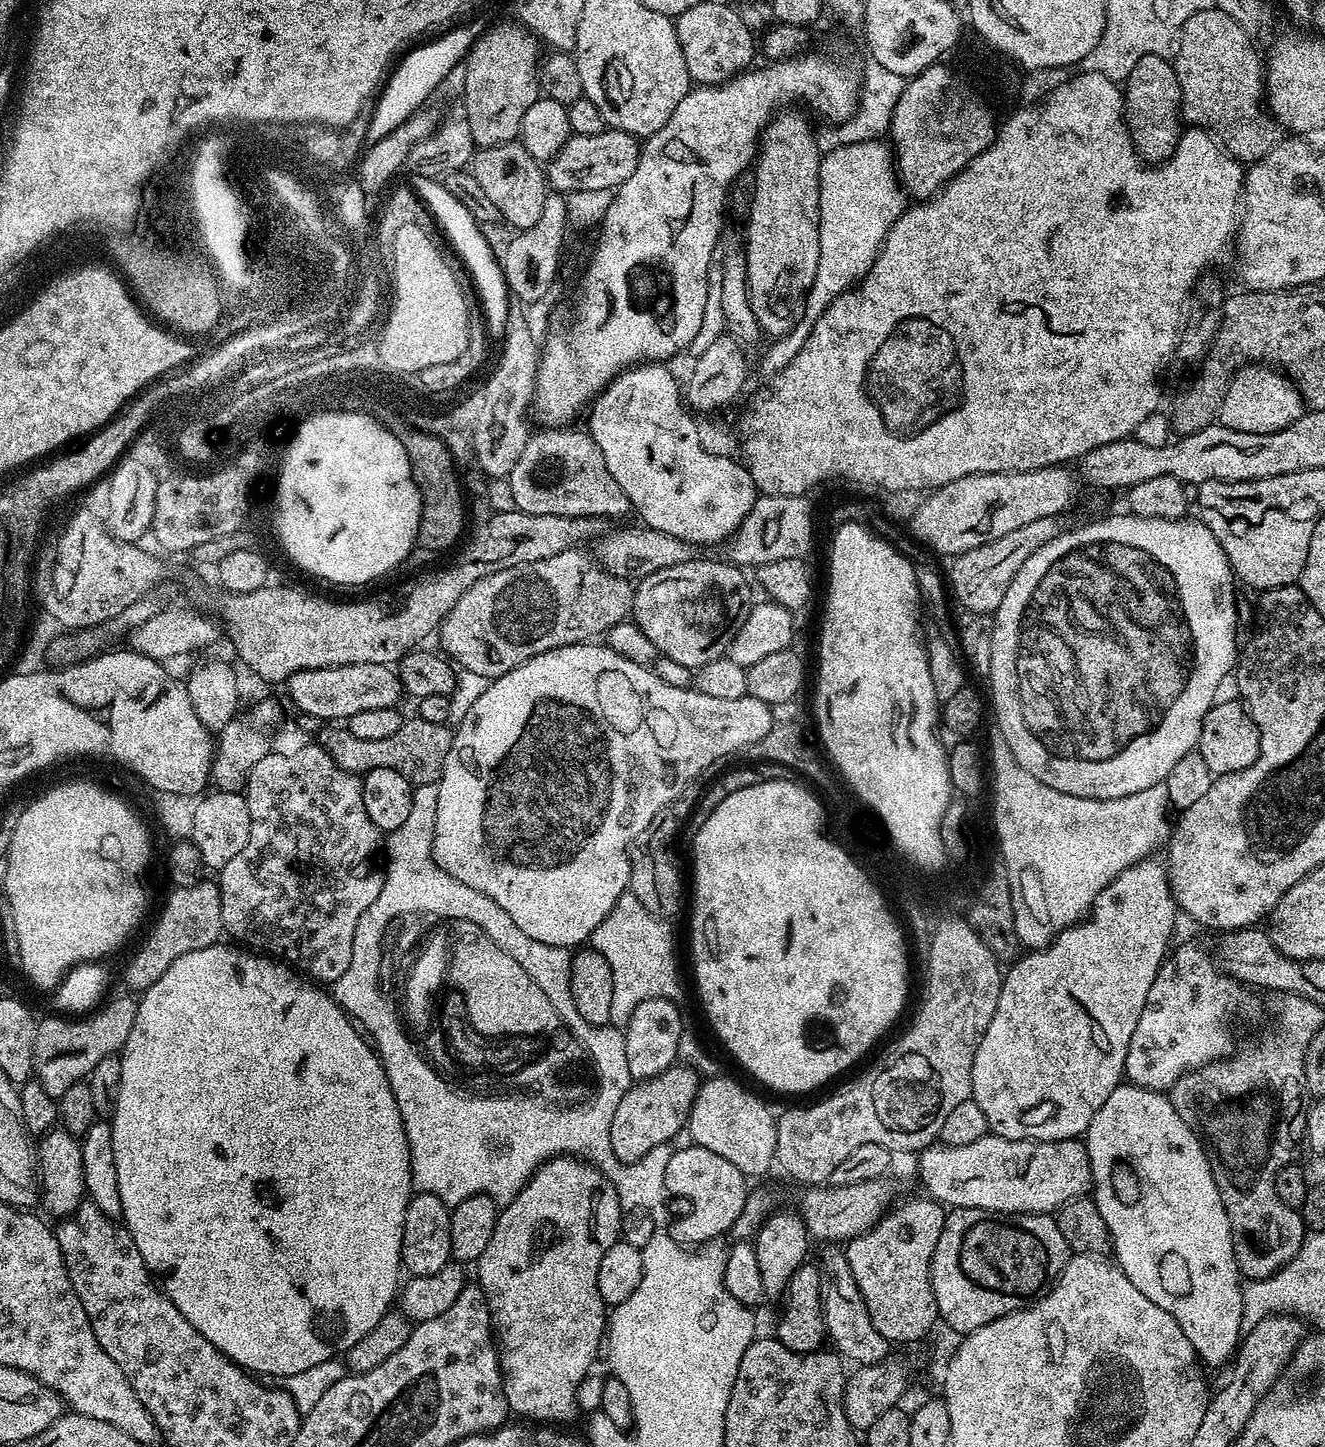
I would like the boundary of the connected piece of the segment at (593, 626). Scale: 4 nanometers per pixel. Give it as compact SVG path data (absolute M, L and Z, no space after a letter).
M571 548L562 554L554 554L554 558L542 558L538 562L522 562L518 566L486 574L486 578L474 582L474 586L470 586L470 590L454 602L438 629L440 644L444 647L442 652L463 671L495 678L546 650L567 644L587 644L603 637L615 624L629 619L633 591L633 585L625 577L607 572L601 568L595 555L588 553L587 556L580 548Z

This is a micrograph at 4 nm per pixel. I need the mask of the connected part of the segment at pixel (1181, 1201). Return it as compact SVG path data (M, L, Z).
M1122 1082L1115 1088L1109 1098L1102 1104L1101 1109L1094 1114L1090 1126L1084 1135L1085 1148L1088 1154L1088 1161L1091 1164L1092 1176L1092 1199L1102 1214L1102 1219L1109 1228L1111 1251L1114 1253L1115 1263L1162 1310L1166 1310L1178 1322L1182 1328L1182 1334L1190 1338L1190 1346L1194 1346L1197 1357L1205 1365L1212 1368L1220 1368L1224 1363L1235 1357L1236 1349L1240 1347L1242 1339L1242 1327L1244 1325L1244 1289L1242 1287L1242 1277L1240 1274L1240 1263L1234 1254L1234 1242L1232 1241L1232 1231L1230 1230L1230 1218L1226 1218L1226 1210L1222 1206L1222 1198L1218 1194L1218 1186L1214 1182L1212 1167L1208 1161L1208 1153L1204 1150L1204 1143L1182 1118L1178 1118L1178 1110L1174 1110L1171 1099L1163 1092L1154 1092L1149 1088L1139 1088L1136 1084Z

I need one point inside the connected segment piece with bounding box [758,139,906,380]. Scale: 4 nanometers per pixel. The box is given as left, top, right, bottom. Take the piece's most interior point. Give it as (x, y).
(860, 198)

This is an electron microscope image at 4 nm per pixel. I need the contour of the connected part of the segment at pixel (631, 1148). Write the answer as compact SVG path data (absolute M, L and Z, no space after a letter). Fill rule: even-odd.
M680 1062L667 1068L660 1076L633 1083L622 1094L610 1124L610 1146L619 1163L638 1162L650 1154L654 1146L668 1144L679 1132L685 1131L694 1098L702 1083L701 1077L696 1077L696 1072L695 1067Z

